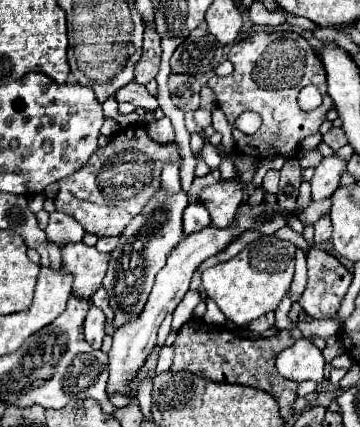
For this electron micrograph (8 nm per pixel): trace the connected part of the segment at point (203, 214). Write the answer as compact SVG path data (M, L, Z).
M190 203L186 207L186 213L184 213L184 233L186 235L204 229L210 223L212 223L210 221L210 213L208 213L208 209L202 203Z

